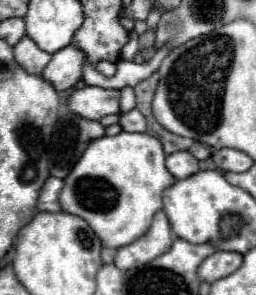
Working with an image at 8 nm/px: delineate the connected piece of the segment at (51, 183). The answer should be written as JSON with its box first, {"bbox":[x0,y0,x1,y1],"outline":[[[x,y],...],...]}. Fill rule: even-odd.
{"bbox":[38,177,64,211],"outline":[[[56,177],[46,179],[38,197],[38,211],[60,211],[58,197],[60,197],[62,185],[64,185],[62,179],[56,179]]]}

